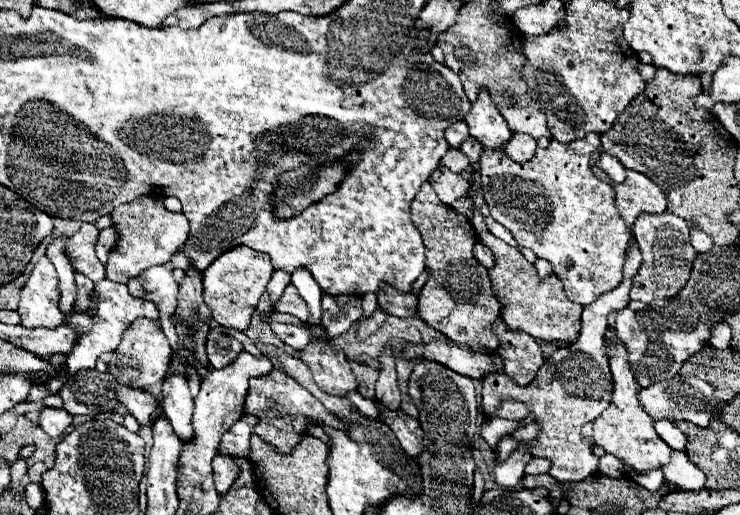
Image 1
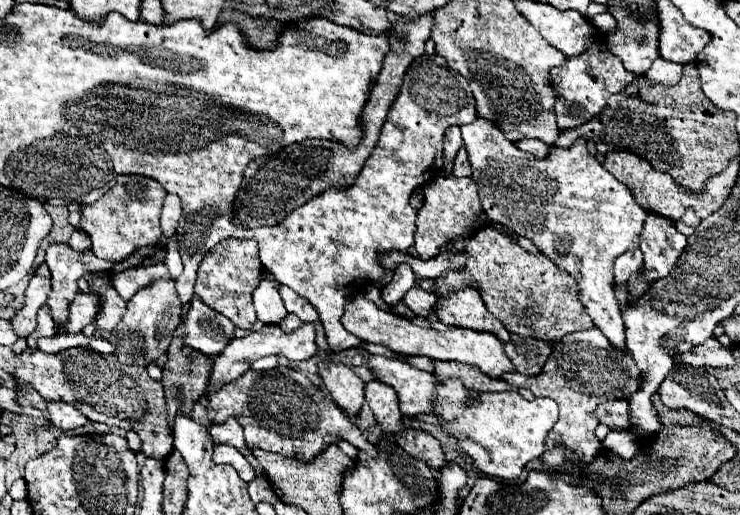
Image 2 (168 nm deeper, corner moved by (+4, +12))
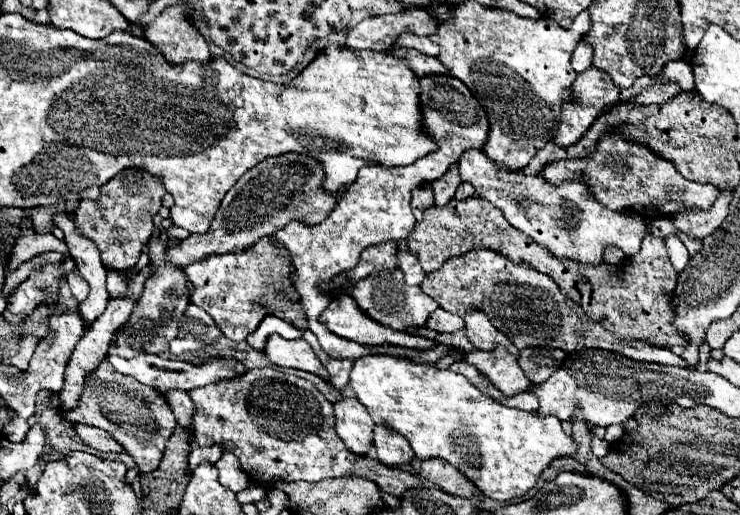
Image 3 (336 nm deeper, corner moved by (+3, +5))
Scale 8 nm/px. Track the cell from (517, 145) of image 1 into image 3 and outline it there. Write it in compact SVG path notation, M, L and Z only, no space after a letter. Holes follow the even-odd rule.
M604 135L600 139L600 147L588 159L566 159L566 161L552 161L546 163L540 175L550 183L562 183L576 177L588 177L588 185L600 203L612 207L614 211L630 209L644 219L658 219L658 217L672 217L682 209L710 209L718 197L718 189L712 185L700 185L694 181L684 179L670 161L660 159L652 151L646 151L644 145L628 143L618 135Z

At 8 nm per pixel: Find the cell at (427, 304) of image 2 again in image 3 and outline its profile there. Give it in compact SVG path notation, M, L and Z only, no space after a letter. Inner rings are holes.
M436 309L428 321L426 321L426 327L434 329L434 331L446 331L446 333L454 333L458 329L464 329L464 321L460 315L454 315L454 313L448 313L444 309Z

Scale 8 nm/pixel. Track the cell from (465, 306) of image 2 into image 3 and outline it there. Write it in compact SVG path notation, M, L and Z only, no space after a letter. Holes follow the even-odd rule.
M470 309L466 311L464 315L464 331L466 331L466 337L474 343L476 349L492 349L496 345L504 345L508 349L510 355L518 357L518 349L514 347L514 343L504 337L488 319L488 315L484 315L484 311L480 309Z

